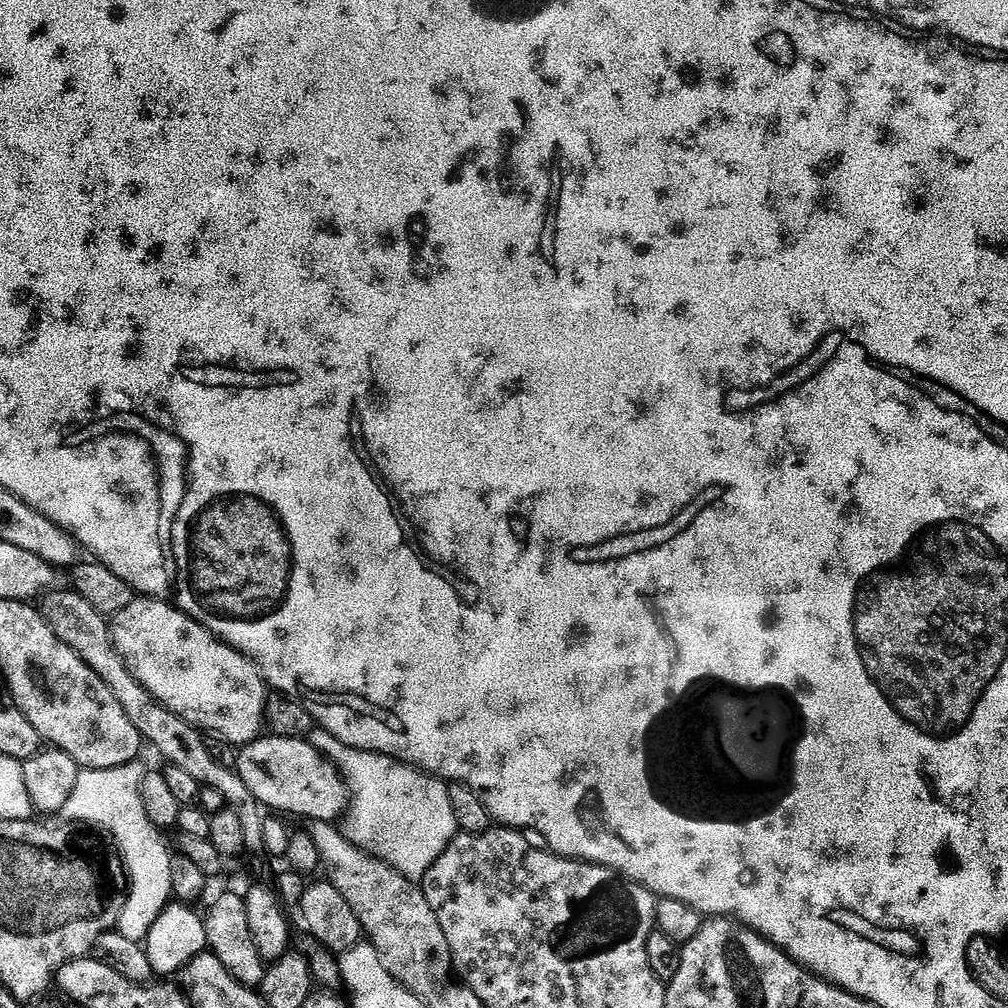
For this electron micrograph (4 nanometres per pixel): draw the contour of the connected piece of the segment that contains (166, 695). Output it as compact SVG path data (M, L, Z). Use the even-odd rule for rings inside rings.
M135 598L130 606L111 617L110 631L112 647L124 659L130 675L152 695L156 703L163 704L178 718L200 729L201 733L213 732L218 739L228 744L251 744L261 735L266 724L264 706L268 702L269 693L260 669L249 657L228 647L205 630L197 620L191 620L165 600Z

